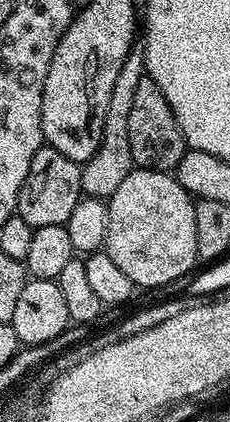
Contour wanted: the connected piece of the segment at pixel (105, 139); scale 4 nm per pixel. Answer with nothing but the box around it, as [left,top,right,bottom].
[81,49,147,199]

